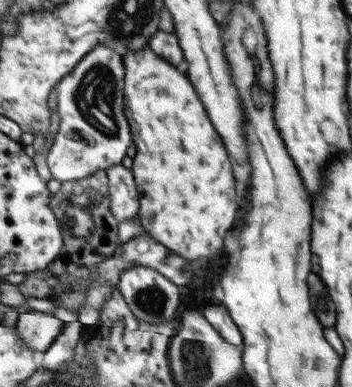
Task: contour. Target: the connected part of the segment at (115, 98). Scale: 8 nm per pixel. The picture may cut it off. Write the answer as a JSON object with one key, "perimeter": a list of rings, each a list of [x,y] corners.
{"perimeter":[[[96,44],[75,69],[57,84],[58,132],[45,157],[51,178],[57,181],[87,179],[95,171],[121,164],[131,142],[123,108],[124,70],[122,55]]]}

